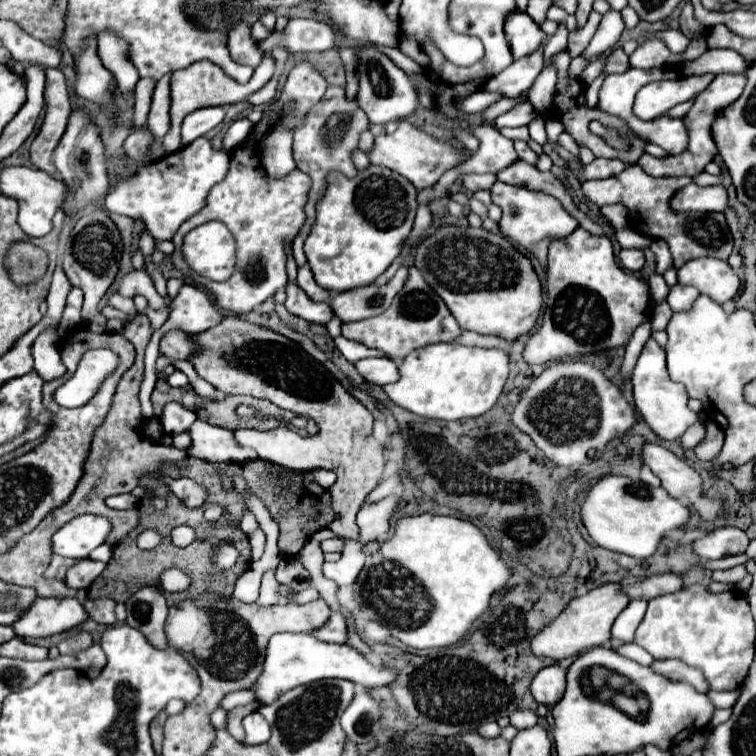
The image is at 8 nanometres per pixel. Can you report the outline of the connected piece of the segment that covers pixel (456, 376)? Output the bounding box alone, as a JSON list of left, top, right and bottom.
[383,342,509,420]

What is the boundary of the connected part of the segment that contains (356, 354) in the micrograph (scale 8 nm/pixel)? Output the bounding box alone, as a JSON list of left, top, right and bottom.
[335,336,383,362]

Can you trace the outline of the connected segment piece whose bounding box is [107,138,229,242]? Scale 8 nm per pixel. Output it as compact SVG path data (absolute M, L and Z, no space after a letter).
M199 138L173 154L141 166L131 178L119 182L115 190L107 194L107 210L141 220L147 234L157 242L171 240L179 226L207 204L209 190L225 178L227 170L229 154L213 150L207 138Z

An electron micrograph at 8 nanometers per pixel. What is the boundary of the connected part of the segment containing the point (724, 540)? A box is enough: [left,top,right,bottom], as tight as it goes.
[693,528,749,560]

